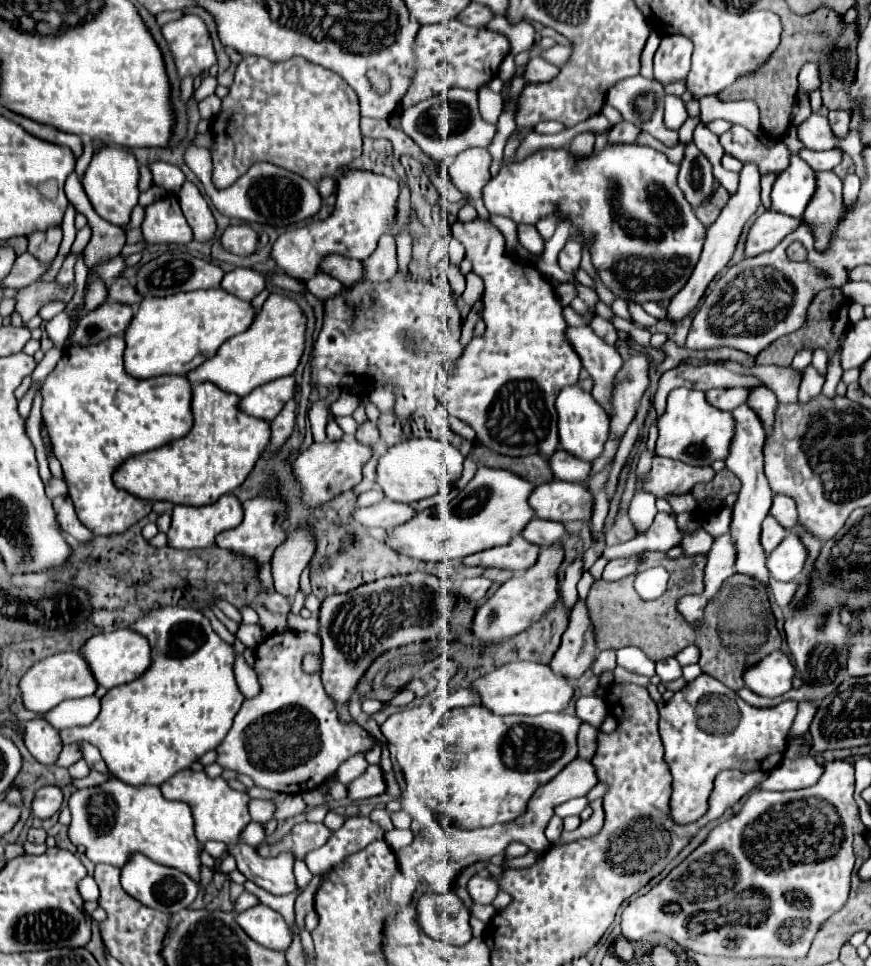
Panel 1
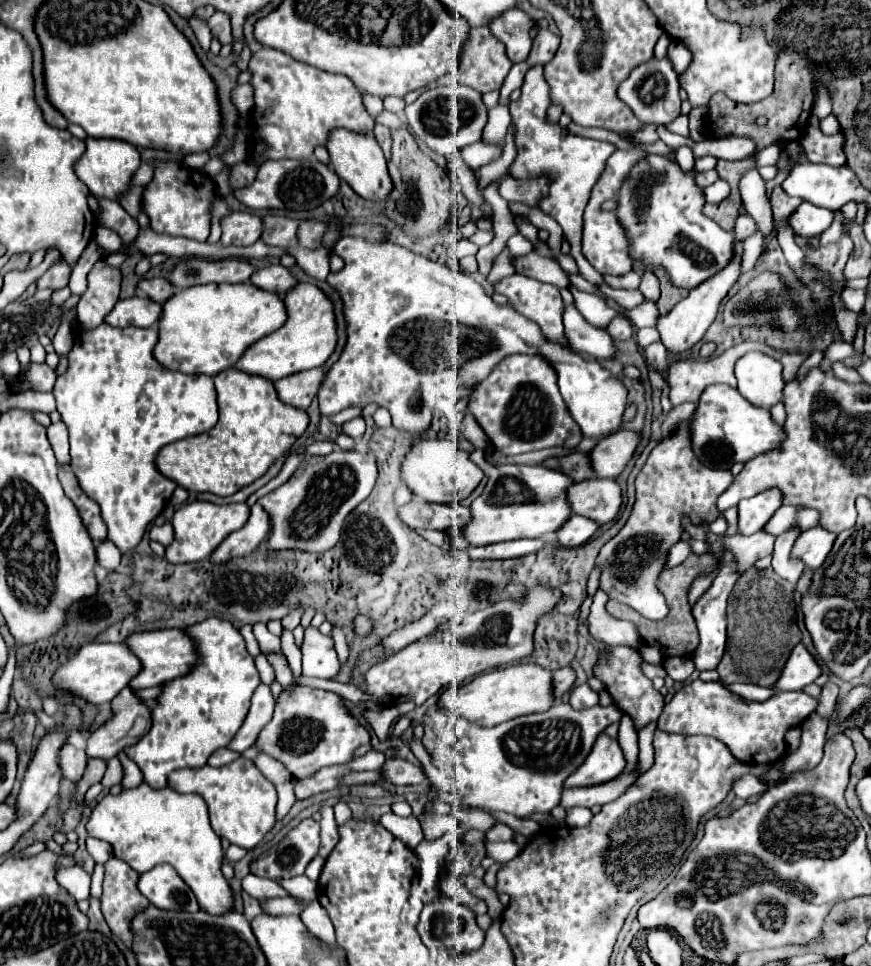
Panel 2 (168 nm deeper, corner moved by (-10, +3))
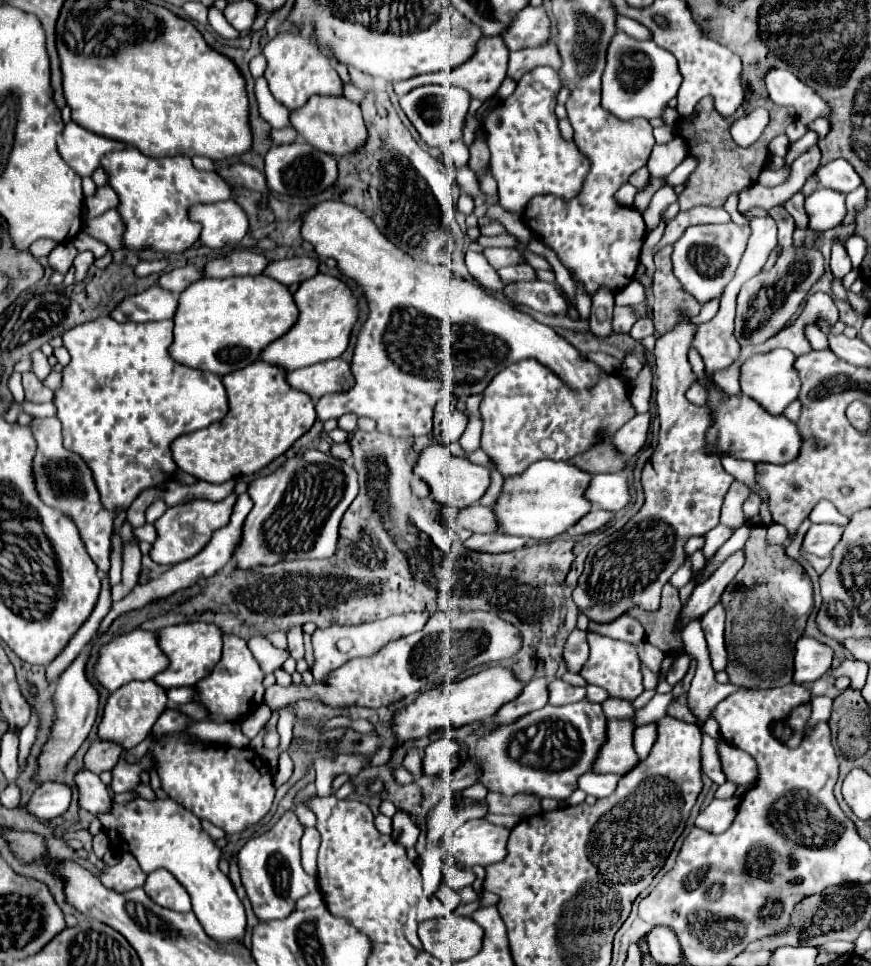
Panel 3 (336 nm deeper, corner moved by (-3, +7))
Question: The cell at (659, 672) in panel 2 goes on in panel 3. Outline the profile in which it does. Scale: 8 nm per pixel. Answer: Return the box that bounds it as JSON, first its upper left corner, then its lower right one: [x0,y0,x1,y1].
[637,641,665,673]

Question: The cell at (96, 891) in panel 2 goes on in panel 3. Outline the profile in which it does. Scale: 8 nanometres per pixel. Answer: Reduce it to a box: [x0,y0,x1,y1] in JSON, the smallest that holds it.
[92,831,110,860]

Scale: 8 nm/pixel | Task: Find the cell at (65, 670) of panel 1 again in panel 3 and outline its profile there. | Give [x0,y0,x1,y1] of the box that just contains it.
[95,629,169,691]

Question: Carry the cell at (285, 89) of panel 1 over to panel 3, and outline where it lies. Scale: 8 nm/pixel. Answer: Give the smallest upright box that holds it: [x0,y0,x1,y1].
[263,33,343,111]

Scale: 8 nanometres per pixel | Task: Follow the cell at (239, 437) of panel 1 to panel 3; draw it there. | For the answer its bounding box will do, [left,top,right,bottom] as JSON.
[171,361,317,483]

